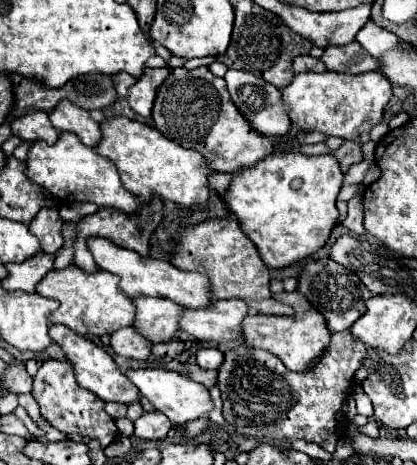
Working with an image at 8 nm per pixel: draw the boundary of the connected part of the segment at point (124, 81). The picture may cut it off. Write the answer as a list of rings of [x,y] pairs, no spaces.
[[[121,71],[121,73],[115,73],[113,75],[113,83],[115,83],[115,89],[117,89],[119,97],[127,97],[127,89],[137,83],[137,77]]]

